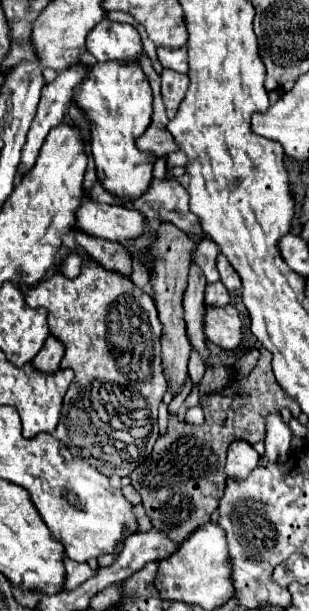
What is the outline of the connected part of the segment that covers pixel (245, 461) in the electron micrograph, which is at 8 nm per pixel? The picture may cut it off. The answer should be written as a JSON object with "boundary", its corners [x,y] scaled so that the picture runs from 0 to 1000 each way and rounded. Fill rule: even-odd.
{"boundary":[[[767,718],[741,728],[728,758],[728,771],[741,781],[793,781],[806,777],[806,771],[819,771],[832,758],[838,758],[838,741],[799,722]]]}

